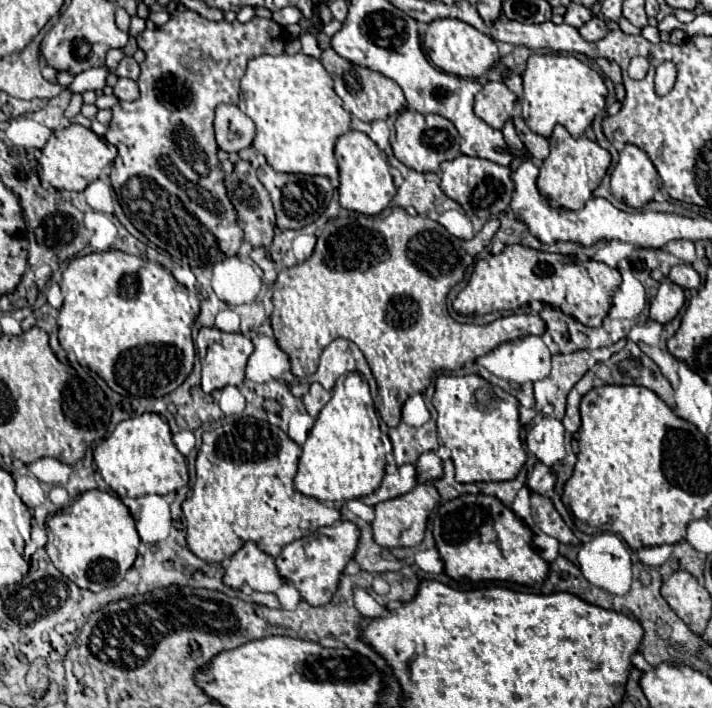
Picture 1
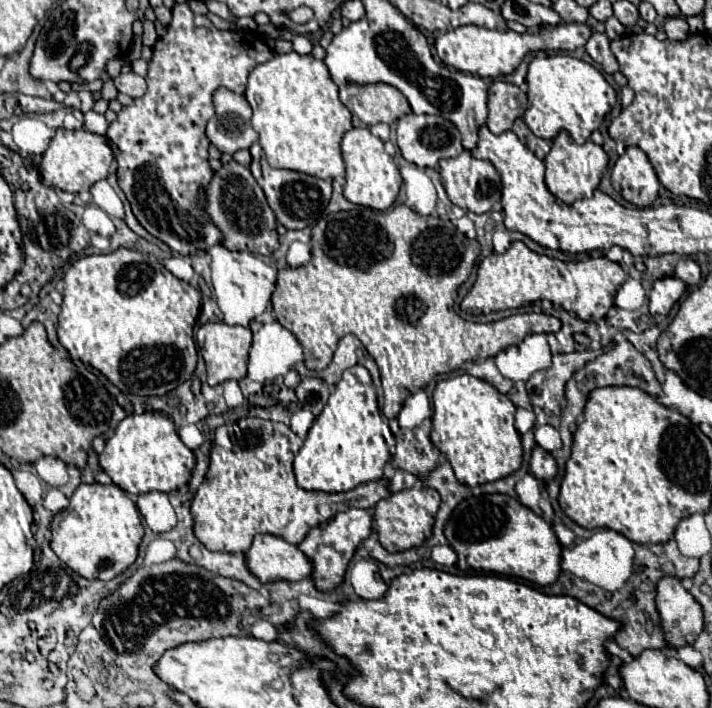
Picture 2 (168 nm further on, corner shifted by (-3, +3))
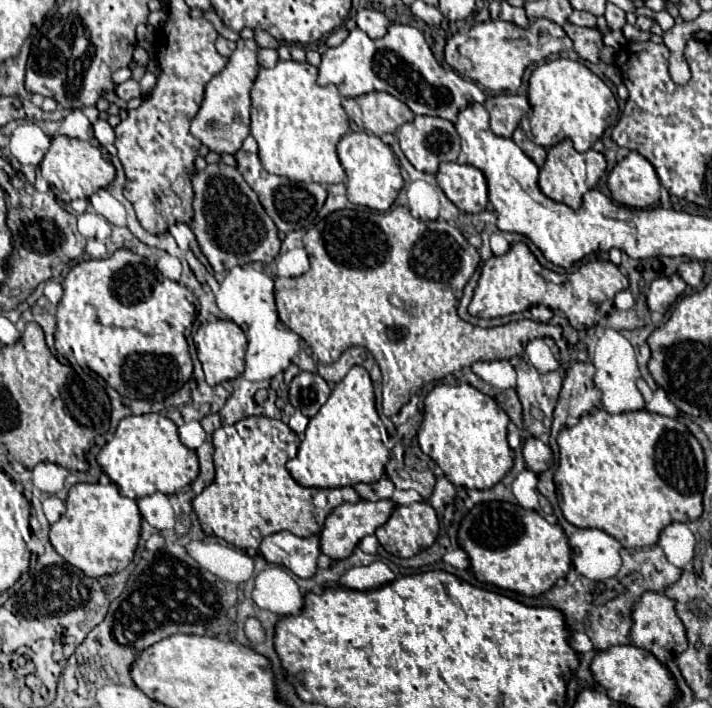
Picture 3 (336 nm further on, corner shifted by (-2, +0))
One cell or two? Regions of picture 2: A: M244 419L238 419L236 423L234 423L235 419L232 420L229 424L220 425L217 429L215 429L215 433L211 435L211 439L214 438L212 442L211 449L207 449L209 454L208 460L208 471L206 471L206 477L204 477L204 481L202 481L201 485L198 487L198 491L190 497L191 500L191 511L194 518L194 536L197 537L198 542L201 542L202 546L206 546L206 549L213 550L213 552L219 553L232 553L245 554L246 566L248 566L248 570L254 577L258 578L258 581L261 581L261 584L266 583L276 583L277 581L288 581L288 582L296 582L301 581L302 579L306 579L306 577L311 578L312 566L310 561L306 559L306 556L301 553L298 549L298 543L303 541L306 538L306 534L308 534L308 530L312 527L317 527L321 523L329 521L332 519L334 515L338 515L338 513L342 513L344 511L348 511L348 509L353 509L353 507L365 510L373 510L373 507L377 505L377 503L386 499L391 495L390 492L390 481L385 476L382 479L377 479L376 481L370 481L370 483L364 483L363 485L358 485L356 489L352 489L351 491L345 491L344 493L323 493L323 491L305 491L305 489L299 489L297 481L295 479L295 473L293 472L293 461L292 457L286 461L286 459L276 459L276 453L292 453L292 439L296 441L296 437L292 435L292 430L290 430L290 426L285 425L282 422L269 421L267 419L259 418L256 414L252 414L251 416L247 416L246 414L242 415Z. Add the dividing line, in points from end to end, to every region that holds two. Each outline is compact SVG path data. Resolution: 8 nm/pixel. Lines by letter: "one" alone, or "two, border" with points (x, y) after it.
A: two, border (296, 545), (274, 534), (257, 533), (245, 553)

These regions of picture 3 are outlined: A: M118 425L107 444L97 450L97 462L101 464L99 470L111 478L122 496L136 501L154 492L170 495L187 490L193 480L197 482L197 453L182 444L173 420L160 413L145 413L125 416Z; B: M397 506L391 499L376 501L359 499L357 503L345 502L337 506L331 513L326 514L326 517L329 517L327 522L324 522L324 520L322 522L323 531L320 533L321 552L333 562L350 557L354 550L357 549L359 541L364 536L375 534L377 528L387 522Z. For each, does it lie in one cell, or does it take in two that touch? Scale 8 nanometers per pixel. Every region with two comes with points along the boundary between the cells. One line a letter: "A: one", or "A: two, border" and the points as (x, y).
A: one
B: one

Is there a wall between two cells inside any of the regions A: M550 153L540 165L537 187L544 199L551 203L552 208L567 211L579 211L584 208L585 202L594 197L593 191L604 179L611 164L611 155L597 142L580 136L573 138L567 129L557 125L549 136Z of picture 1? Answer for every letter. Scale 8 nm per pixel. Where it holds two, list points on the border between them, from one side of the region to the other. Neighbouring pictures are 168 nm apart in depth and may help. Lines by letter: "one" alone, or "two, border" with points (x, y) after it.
A: one

